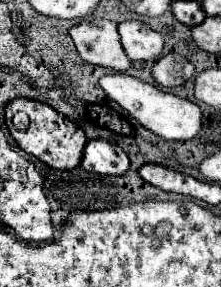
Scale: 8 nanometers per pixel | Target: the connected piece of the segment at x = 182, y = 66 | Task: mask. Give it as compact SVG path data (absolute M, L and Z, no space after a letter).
M177 53L165 55L153 65L153 79L165 89L179 87L187 79L193 79L193 77L195 77L195 67L191 65L189 59Z

